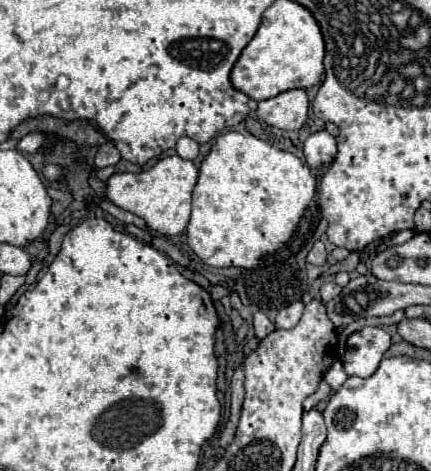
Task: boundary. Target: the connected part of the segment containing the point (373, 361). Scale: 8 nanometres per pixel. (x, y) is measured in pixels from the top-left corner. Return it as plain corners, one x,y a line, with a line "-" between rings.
367,326
359,332
353,332
347,338
347,352
343,356
343,366
347,376
371,376
385,350
391,346
391,336
383,328

